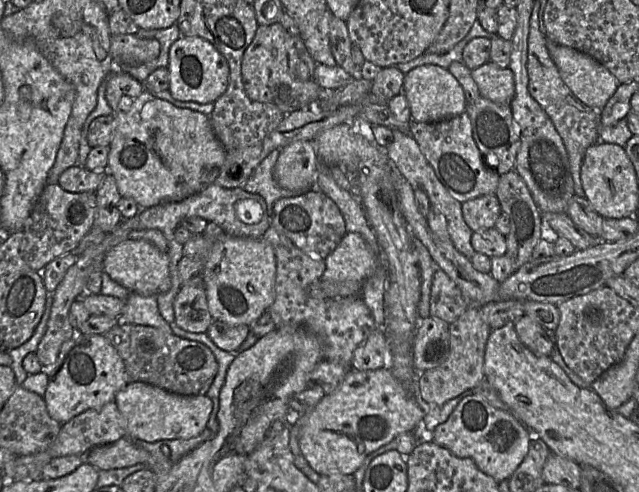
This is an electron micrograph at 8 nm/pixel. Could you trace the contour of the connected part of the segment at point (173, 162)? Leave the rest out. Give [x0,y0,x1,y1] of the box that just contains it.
[105,90,226,208]

